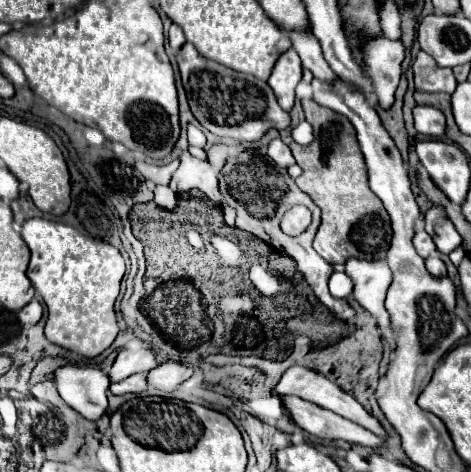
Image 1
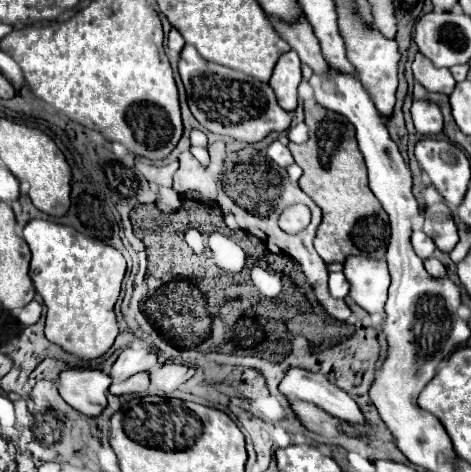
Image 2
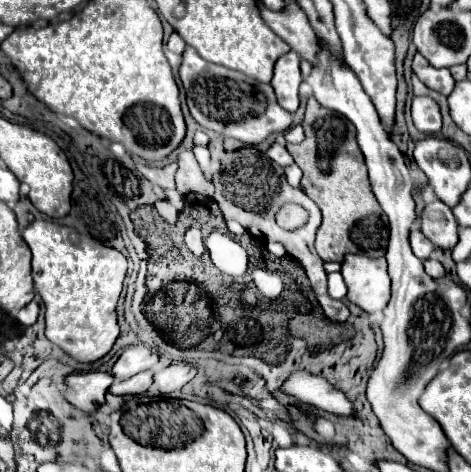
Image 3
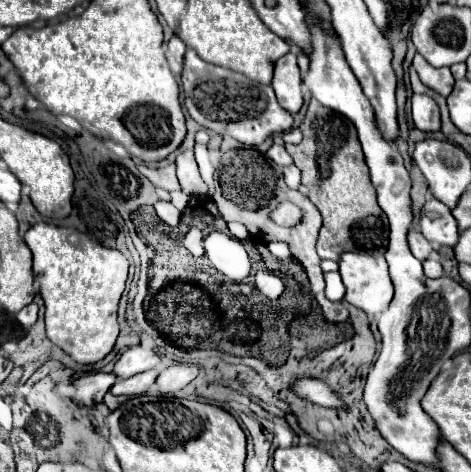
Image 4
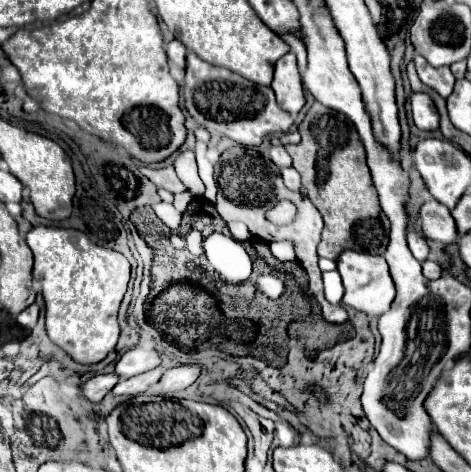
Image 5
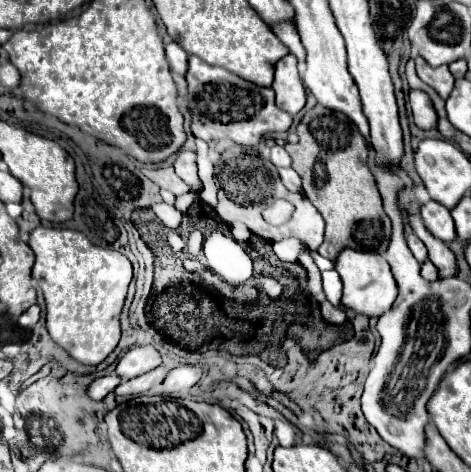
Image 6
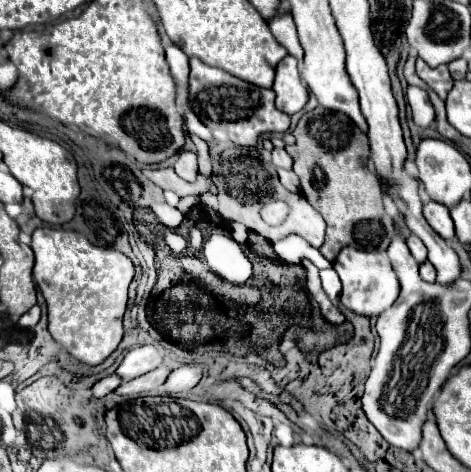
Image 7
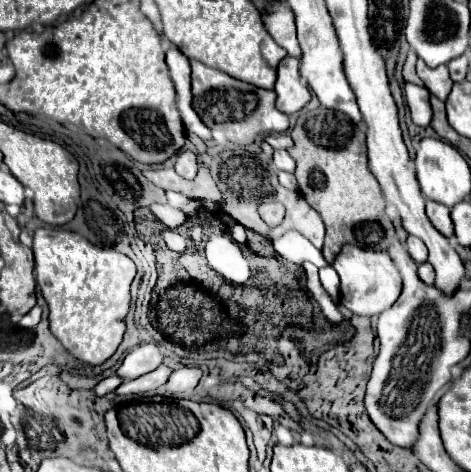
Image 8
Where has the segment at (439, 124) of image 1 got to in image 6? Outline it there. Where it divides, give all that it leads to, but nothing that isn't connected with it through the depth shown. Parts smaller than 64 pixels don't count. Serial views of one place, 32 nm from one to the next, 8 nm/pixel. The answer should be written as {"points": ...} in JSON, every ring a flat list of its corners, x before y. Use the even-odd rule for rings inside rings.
{"points":[[410,90,408,100,410,100,414,124,422,130,434,128,436,126,436,110,434,110,428,94,422,92,422,90]]}

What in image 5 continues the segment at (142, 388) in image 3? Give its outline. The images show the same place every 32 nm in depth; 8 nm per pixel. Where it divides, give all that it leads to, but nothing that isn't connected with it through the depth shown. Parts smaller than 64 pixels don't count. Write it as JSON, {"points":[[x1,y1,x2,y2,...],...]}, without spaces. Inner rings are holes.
{"points":[[152,370,152,372,146,372,146,374,140,374,136,378,128,378,128,380,122,380,114,386,114,394,130,394,130,396,136,396,136,394,142,394,146,392,152,384,158,382,158,376,160,372,158,370]]}

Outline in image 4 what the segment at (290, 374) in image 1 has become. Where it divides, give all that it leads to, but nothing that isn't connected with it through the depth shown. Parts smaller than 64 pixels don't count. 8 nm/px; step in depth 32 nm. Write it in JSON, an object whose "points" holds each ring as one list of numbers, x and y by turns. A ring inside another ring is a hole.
{"points":[[304,378,304,380,296,380,292,390,298,396,304,396,320,406,326,408,342,408,344,404,340,402,340,398,322,382,322,380,314,380,314,378]]}

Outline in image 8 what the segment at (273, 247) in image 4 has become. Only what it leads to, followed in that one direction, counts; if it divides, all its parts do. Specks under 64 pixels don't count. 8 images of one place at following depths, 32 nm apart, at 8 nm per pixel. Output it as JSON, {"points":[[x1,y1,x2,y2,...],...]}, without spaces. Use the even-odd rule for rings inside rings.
{"points":[[296,230,286,232,272,244,282,258,296,265,309,261,318,268,328,266,328,262,322,258,322,252]]}

